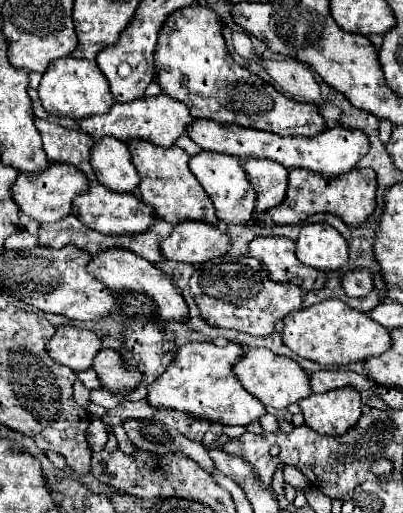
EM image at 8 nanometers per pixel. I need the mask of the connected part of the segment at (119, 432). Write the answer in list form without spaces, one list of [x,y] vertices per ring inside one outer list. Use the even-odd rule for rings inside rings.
[[[122,425],[113,426],[113,432],[115,433],[115,436],[117,438],[120,450],[128,455],[133,454],[135,452],[135,447],[125,433],[125,430],[123,429]]]

